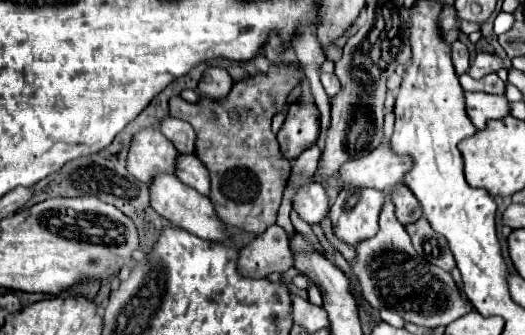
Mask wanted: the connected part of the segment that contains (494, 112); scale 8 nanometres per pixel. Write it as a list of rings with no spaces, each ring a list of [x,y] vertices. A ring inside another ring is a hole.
[[[465,91],[465,109],[477,129],[485,129],[485,123],[491,119],[509,115],[505,95],[489,95],[481,91]]]

